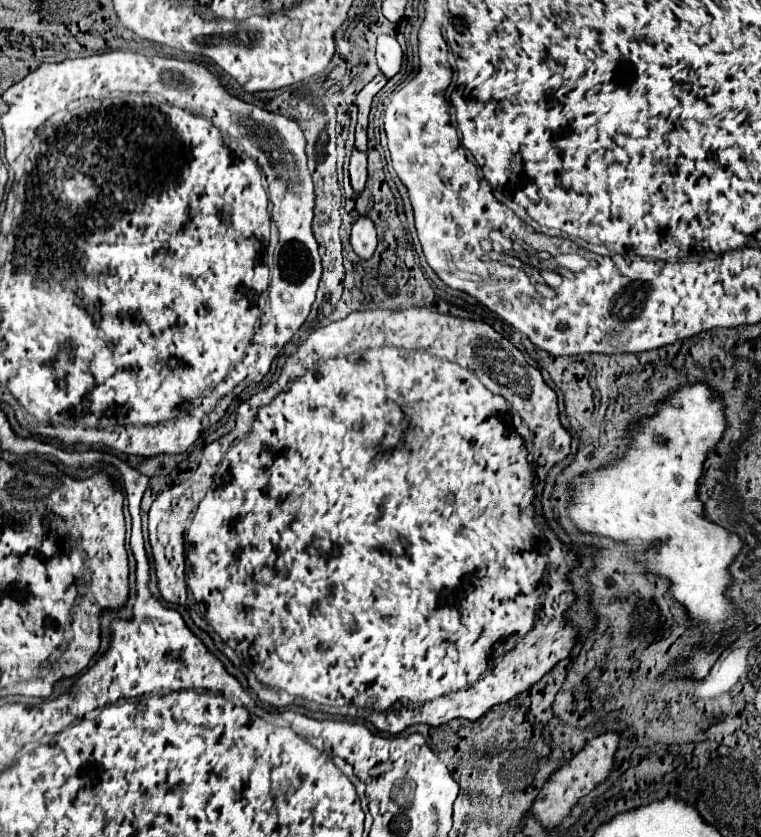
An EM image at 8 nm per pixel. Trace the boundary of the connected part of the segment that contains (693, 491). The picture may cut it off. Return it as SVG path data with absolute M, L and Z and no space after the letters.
M691 384L677 390L669 402L659 404L657 414L637 426L633 444L621 460L609 462L605 468L575 478L575 488L569 500L569 512L573 522L591 536L607 536L627 544L649 544L647 566L653 574L671 580L671 594L687 608L691 618L705 620L707 624L719 624L727 620L735 606L725 598L725 590L731 584L729 564L737 556L739 538L703 516L703 506L697 500L697 480L703 472L707 454L715 448L725 432L723 400L705 384Z

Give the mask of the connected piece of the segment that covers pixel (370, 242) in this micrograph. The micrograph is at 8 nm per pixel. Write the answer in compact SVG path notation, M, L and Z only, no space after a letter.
M359 218L359 222L351 230L351 246L361 260L369 260L377 248L375 226L369 218Z

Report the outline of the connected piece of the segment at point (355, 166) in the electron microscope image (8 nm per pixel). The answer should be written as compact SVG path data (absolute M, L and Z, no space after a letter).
M355 150L349 162L349 178L355 194L361 194L365 190L365 180L367 180L367 154Z

